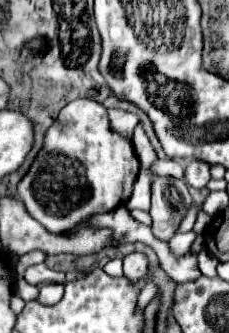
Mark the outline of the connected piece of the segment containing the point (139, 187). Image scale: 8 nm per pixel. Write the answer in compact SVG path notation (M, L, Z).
M141 168L139 176L137 176L135 184L133 184L133 194L127 200L129 210L133 210L133 208L149 210L149 206L151 206L151 184L153 184L153 174L149 170Z

